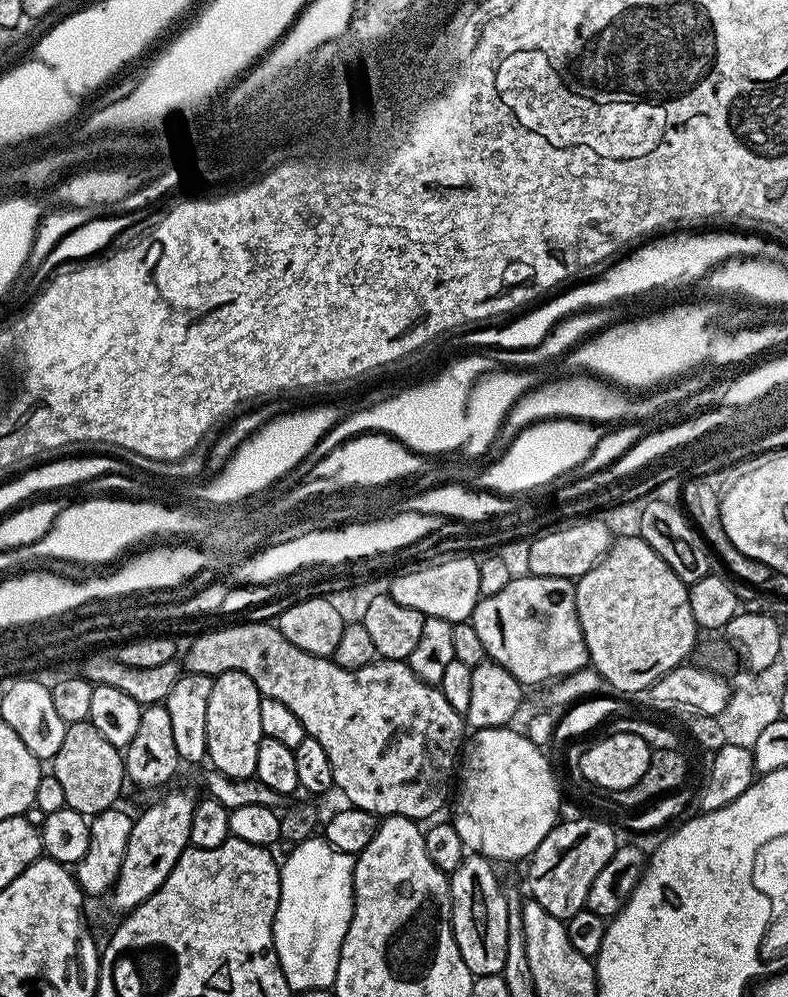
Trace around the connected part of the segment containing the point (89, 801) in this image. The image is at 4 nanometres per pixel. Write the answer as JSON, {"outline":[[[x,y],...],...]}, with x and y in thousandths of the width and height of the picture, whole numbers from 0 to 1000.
{"outline":[[[110,722],[82,729],[79,748],[63,763],[63,776],[79,787],[85,809],[110,820],[127,818],[135,811],[148,809],[147,801],[160,787],[154,751],[135,744],[135,740],[129,740]]]}

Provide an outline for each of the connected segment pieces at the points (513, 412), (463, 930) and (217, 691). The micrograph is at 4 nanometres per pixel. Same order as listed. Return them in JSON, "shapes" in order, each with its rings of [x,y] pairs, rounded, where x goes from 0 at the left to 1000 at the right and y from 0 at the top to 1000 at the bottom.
{"shapes":[[[[746,375],[731,376],[734,377],[728,377],[723,381],[706,381],[702,385],[690,383],[684,388],[666,394],[651,406],[635,428],[640,435],[629,435],[631,439],[640,439],[637,455],[643,452],[661,432],[685,422],[725,419],[727,421],[755,423],[760,426],[772,427],[775,421],[794,421],[793,423],[797,423],[803,419],[826,418],[829,415],[825,414],[822,409],[826,409],[830,414],[832,413],[827,405],[820,405],[815,399],[801,401],[796,397],[796,395],[798,396],[796,392],[788,391],[765,380],[753,379]]],[[[590,858],[589,864],[572,876],[574,936],[581,945],[586,965],[600,980],[636,977],[642,965],[642,941],[645,940],[645,912],[647,904],[635,892],[626,864],[615,859]]],[[[287,673],[269,683],[261,714],[263,761],[270,771],[294,782],[317,780],[325,775],[327,748],[335,739],[329,723],[332,702],[322,682],[305,673]]]]}

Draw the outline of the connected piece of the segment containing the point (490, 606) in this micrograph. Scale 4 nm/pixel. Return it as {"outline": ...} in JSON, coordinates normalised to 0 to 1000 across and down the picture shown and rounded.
{"outline":[[[657,578],[629,596],[610,598],[598,626],[612,640],[618,661],[636,666],[661,688],[694,687],[747,669],[749,663],[731,611],[731,588],[718,580]]]}

